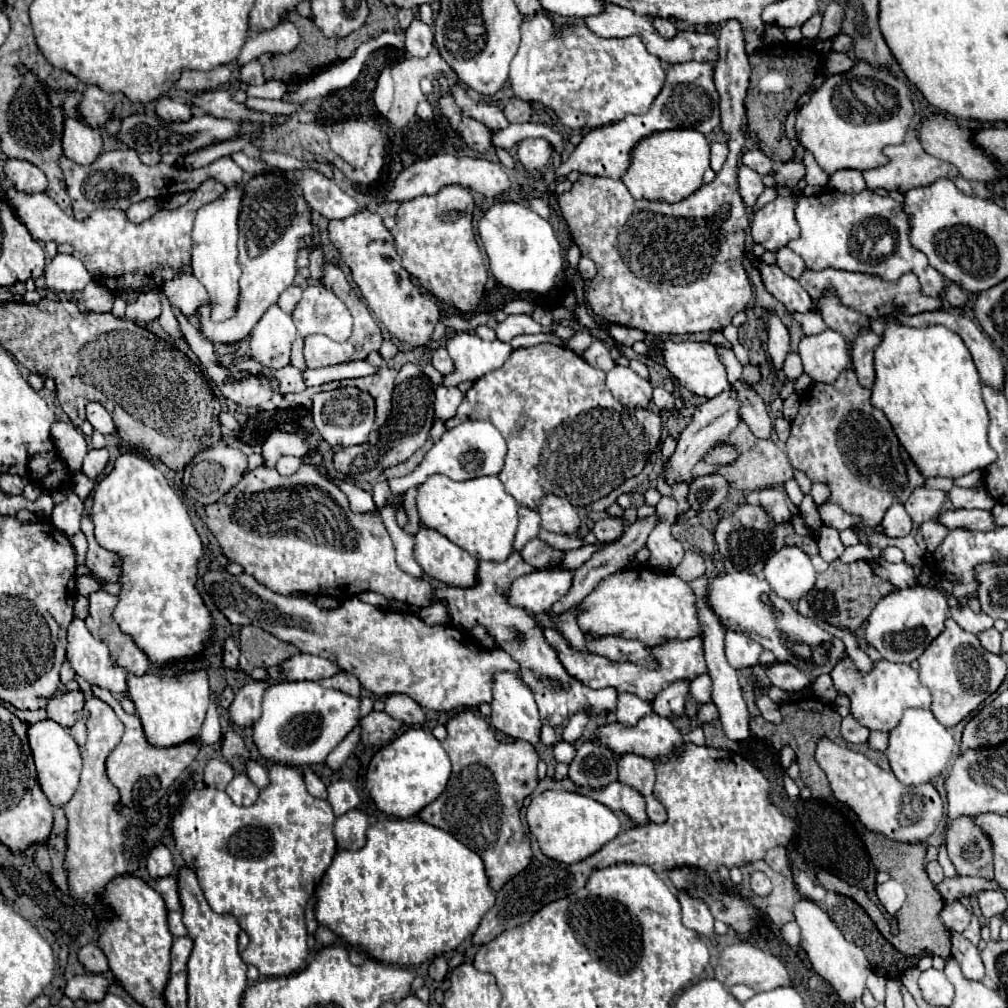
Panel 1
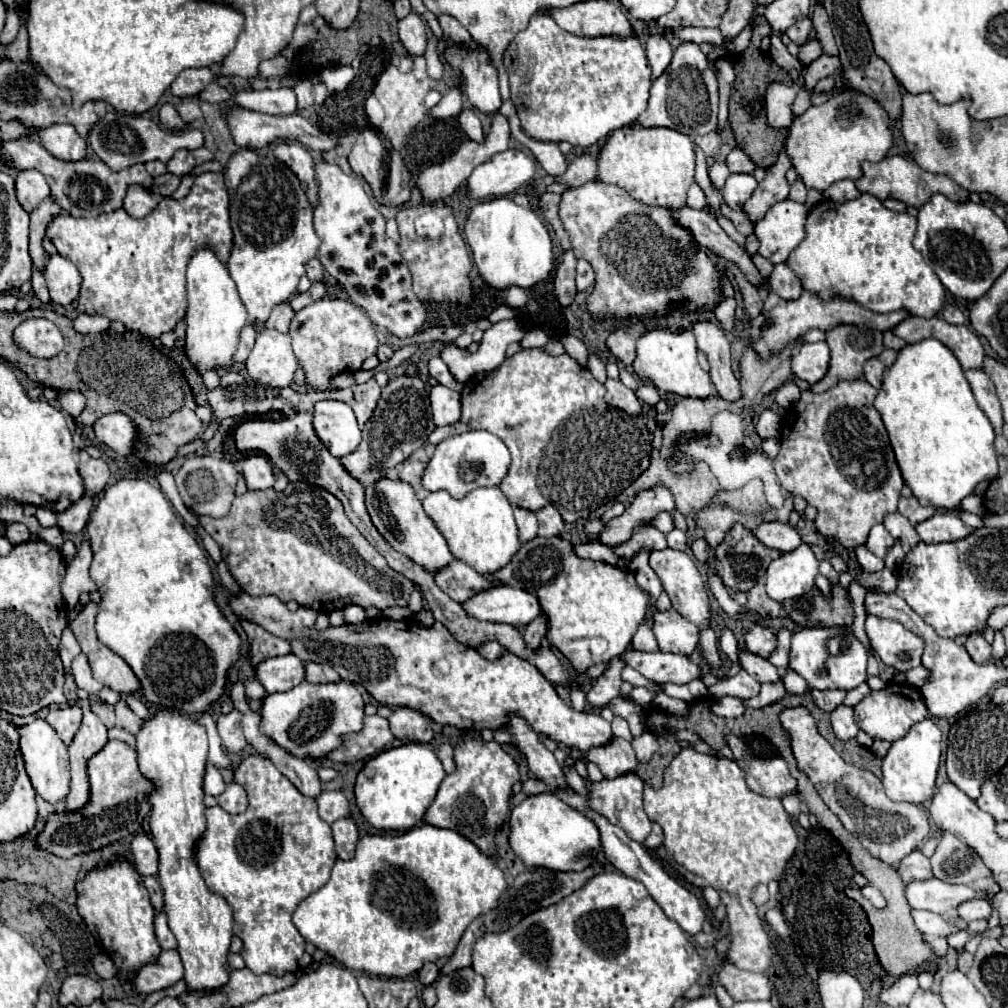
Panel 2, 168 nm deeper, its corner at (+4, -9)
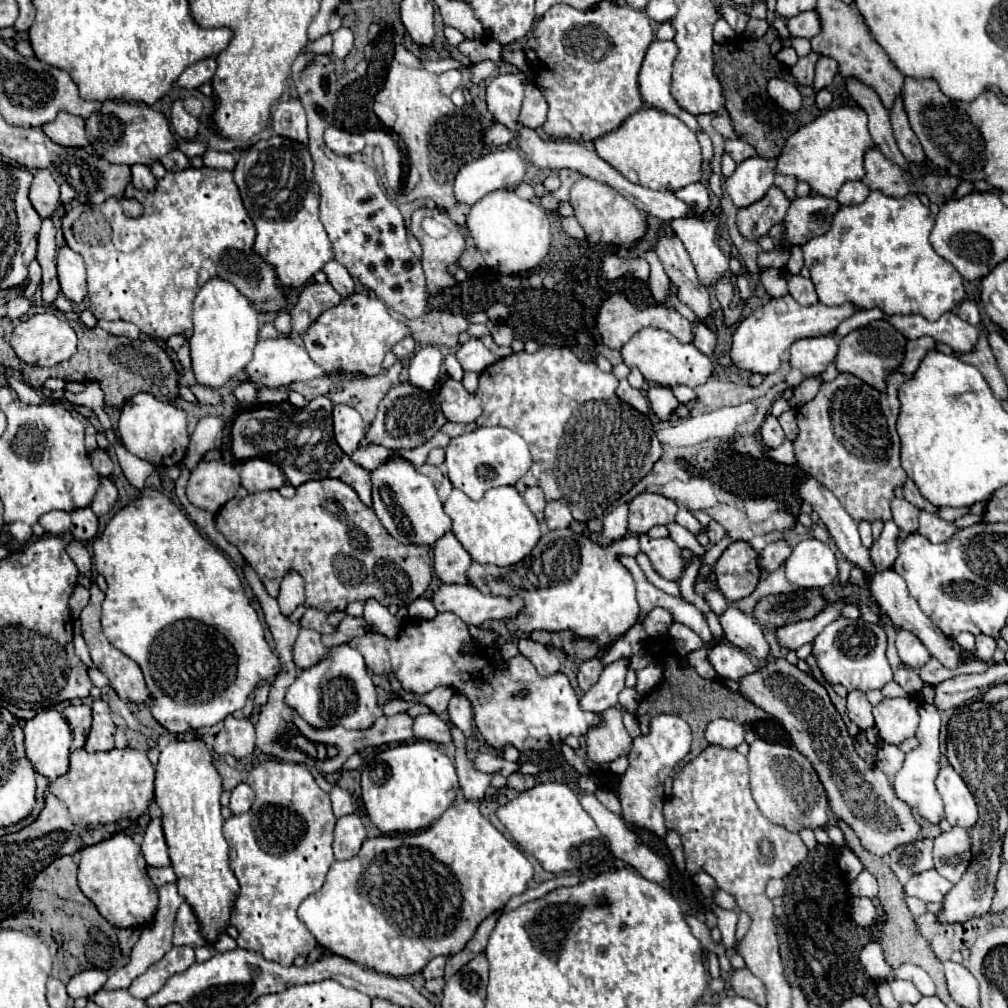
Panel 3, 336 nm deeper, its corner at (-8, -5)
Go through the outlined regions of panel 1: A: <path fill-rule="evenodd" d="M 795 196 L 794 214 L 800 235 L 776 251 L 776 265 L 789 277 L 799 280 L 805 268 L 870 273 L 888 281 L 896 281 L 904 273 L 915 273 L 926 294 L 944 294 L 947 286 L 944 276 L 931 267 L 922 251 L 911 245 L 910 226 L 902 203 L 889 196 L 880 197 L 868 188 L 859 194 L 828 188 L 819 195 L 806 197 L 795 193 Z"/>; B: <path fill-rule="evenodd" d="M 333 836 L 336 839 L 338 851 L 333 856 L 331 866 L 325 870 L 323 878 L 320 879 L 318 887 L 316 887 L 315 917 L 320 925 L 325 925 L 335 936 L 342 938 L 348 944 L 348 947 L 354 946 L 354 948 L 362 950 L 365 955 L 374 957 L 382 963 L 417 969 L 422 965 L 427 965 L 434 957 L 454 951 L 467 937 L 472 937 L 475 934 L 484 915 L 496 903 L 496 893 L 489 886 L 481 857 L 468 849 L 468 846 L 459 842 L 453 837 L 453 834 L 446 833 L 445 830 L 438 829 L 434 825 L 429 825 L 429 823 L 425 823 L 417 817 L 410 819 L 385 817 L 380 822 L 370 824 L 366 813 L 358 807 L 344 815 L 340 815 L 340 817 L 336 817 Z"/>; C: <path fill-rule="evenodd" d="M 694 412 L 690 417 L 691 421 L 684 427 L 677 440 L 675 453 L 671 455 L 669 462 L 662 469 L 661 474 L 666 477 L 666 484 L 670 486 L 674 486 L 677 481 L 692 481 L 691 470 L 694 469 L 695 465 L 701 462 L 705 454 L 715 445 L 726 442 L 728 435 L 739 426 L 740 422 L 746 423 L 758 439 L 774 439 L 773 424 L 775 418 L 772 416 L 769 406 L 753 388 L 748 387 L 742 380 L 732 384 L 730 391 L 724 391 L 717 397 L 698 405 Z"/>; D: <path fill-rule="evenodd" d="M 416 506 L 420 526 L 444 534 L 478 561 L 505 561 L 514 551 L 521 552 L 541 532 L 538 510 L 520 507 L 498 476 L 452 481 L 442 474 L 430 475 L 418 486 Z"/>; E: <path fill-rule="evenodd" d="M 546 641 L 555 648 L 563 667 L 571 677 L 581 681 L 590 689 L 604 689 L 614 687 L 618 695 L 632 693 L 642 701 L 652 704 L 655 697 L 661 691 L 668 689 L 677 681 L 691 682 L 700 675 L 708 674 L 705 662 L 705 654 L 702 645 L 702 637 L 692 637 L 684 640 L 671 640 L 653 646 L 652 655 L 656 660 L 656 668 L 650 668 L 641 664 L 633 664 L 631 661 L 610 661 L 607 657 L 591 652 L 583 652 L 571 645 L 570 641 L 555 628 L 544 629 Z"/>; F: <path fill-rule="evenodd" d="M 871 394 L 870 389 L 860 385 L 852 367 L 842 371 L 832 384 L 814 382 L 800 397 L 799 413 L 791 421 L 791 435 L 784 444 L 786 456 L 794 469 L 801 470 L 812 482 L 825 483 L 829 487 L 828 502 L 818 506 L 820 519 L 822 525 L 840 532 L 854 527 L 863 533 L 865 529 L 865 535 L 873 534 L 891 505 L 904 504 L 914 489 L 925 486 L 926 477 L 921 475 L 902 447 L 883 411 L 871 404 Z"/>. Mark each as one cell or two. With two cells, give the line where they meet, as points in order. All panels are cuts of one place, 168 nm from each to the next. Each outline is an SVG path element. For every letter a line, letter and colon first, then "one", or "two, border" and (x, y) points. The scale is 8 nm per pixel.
A: two, border (787, 246), (801, 257), (806, 267)
B: two, border (370, 824), (366, 830), (365, 841), (362, 847), (356, 850), (338, 850)
C: two, border (732, 388), (737, 391), (742, 421)
D: two, border (520, 507), (517, 510), (516, 531), (511, 545), (514, 550)
E: one
F: two, border (828, 502), (835, 502), (844, 510), (857, 514), (861, 518), (858, 527)

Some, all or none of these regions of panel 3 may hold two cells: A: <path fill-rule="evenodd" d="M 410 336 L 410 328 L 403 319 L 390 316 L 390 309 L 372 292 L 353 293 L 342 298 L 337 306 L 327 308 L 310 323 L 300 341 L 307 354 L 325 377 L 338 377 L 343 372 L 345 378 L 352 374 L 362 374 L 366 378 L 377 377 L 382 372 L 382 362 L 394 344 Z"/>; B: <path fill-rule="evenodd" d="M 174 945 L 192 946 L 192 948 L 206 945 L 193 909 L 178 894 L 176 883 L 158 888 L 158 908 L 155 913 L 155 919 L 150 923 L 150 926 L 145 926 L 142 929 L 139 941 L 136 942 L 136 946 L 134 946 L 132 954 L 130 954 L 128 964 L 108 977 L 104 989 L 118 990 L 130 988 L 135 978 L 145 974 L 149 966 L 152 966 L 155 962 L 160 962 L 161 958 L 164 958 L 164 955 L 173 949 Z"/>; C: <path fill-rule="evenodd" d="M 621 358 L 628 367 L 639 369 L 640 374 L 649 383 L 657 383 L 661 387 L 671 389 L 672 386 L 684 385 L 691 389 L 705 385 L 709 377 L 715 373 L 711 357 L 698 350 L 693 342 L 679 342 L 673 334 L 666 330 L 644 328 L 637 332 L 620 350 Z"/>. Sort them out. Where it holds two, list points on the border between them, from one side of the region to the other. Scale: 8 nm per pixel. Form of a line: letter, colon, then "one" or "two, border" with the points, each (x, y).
A: one
B: two, border (186, 901), (175, 912), (171, 936), (171, 941), (174, 944)
C: one

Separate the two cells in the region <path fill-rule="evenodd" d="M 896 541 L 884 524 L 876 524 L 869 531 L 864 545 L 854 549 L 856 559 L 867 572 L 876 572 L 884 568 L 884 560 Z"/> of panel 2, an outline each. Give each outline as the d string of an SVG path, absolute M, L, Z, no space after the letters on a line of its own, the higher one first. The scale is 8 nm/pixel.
M876 524L869 531L867 536L867 541L864 546L867 547L869 552L875 554L877 558L882 558L885 560L887 553L891 550L891 547L895 545L896 541L893 539L893 536L889 534L889 531L885 529L884 524Z
M857 546L854 551L855 556L857 557L856 559L859 561L865 571L876 572L884 568L884 560L882 558L877 558L875 554L869 552L866 546Z

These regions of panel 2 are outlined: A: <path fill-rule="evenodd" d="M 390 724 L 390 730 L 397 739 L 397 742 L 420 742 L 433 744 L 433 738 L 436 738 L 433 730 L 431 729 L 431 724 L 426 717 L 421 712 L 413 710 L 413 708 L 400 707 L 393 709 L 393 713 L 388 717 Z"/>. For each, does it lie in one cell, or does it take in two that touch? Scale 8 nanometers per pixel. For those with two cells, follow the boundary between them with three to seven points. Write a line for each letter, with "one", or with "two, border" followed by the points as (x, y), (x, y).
A: one

